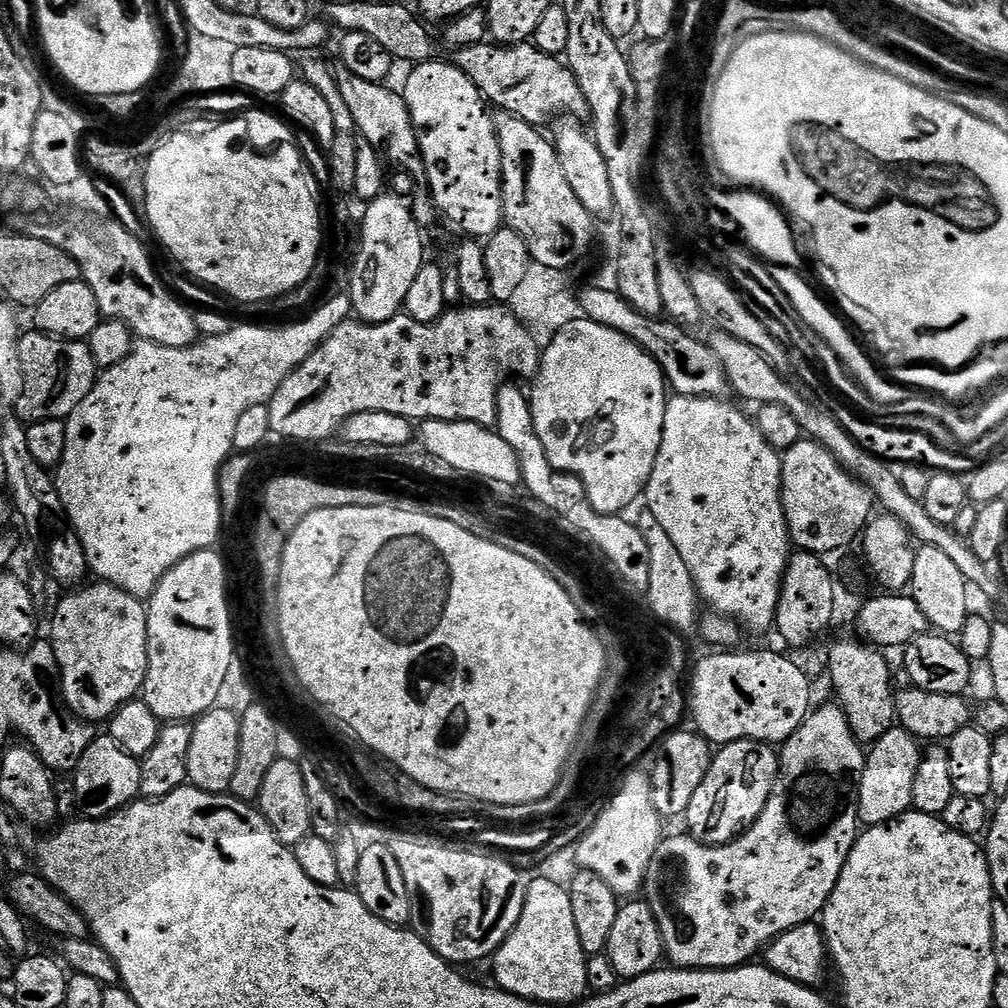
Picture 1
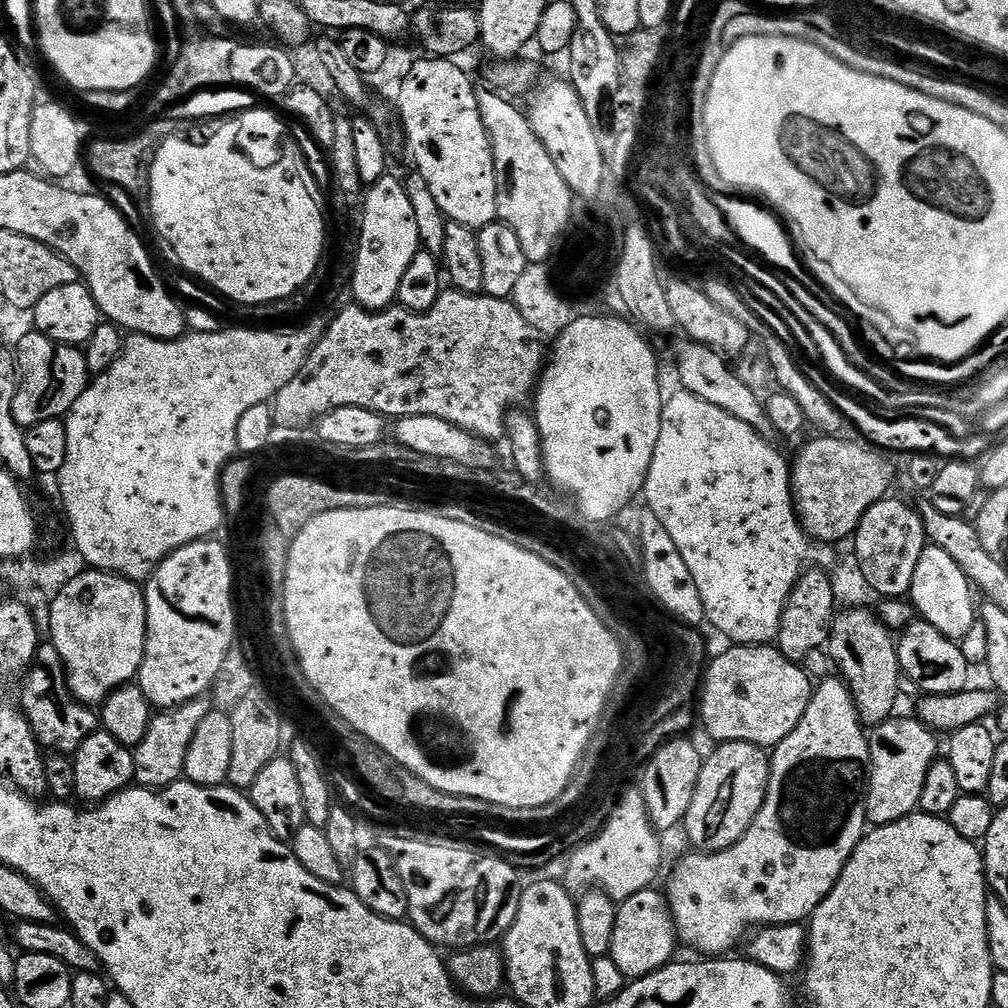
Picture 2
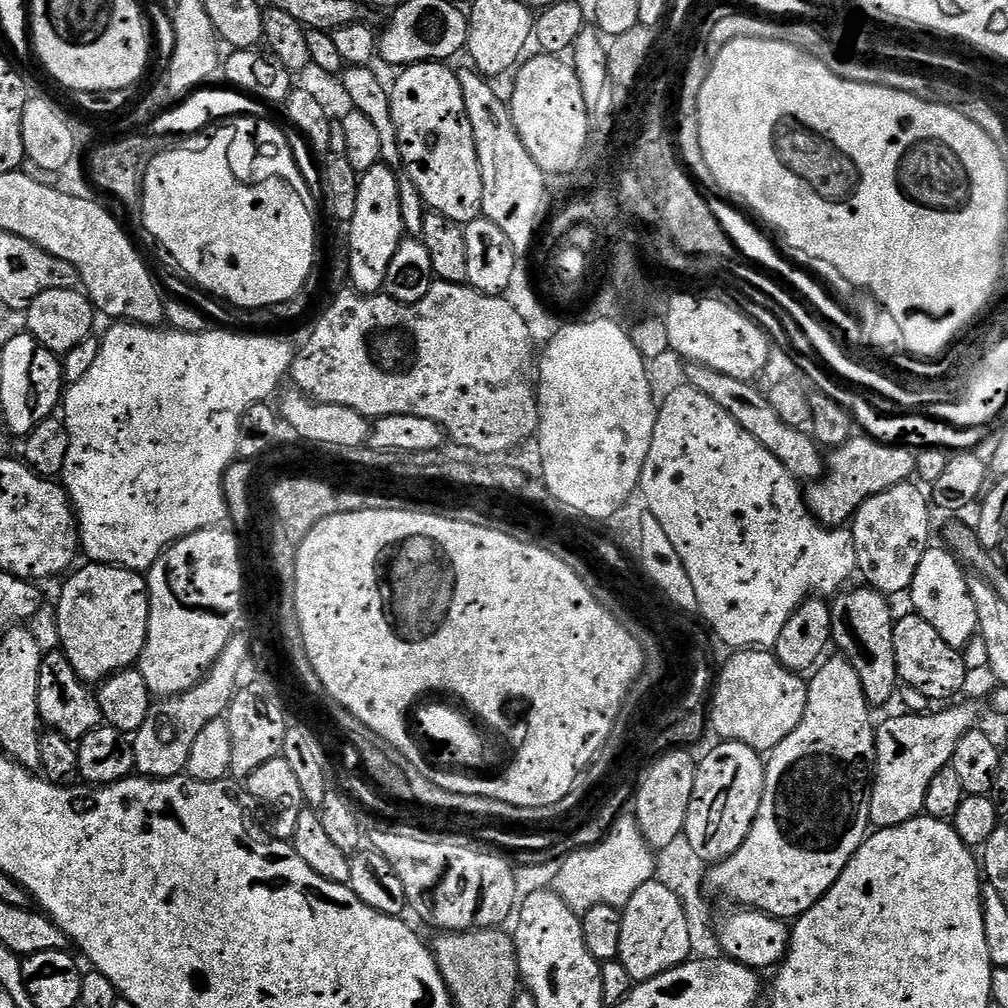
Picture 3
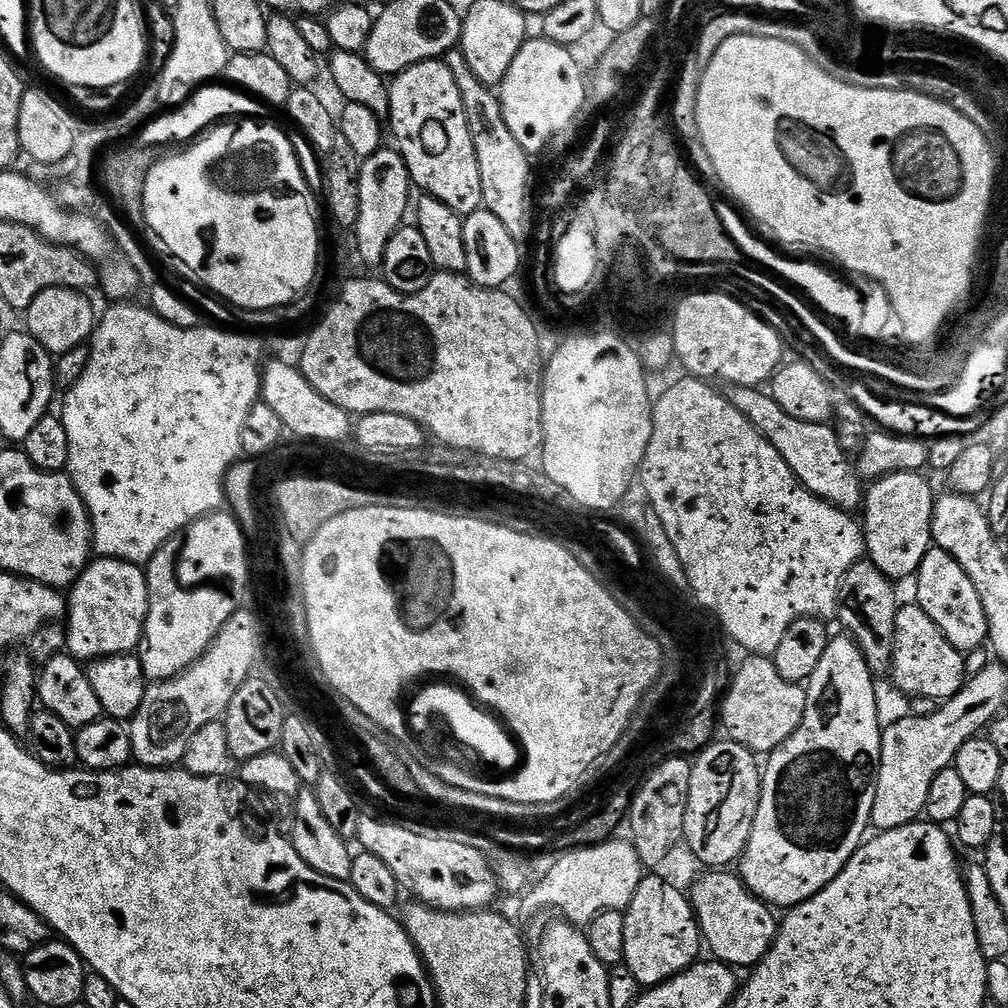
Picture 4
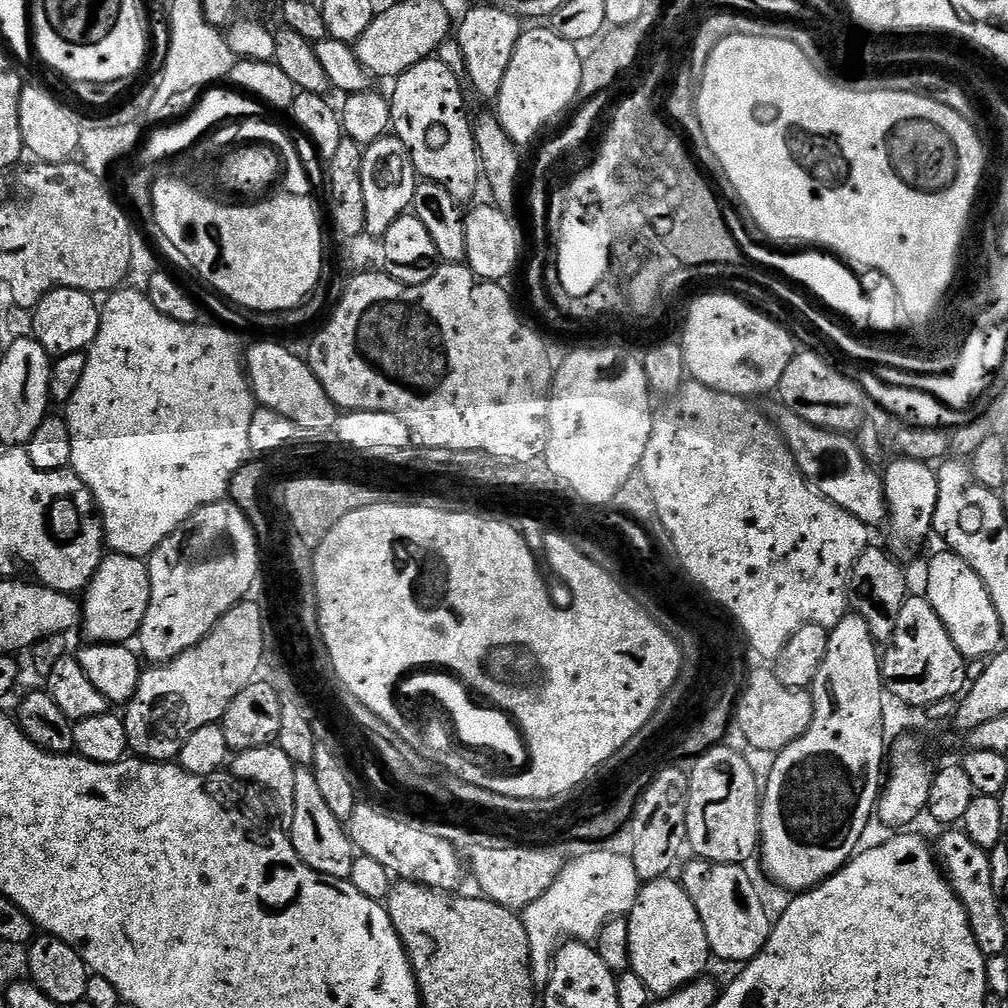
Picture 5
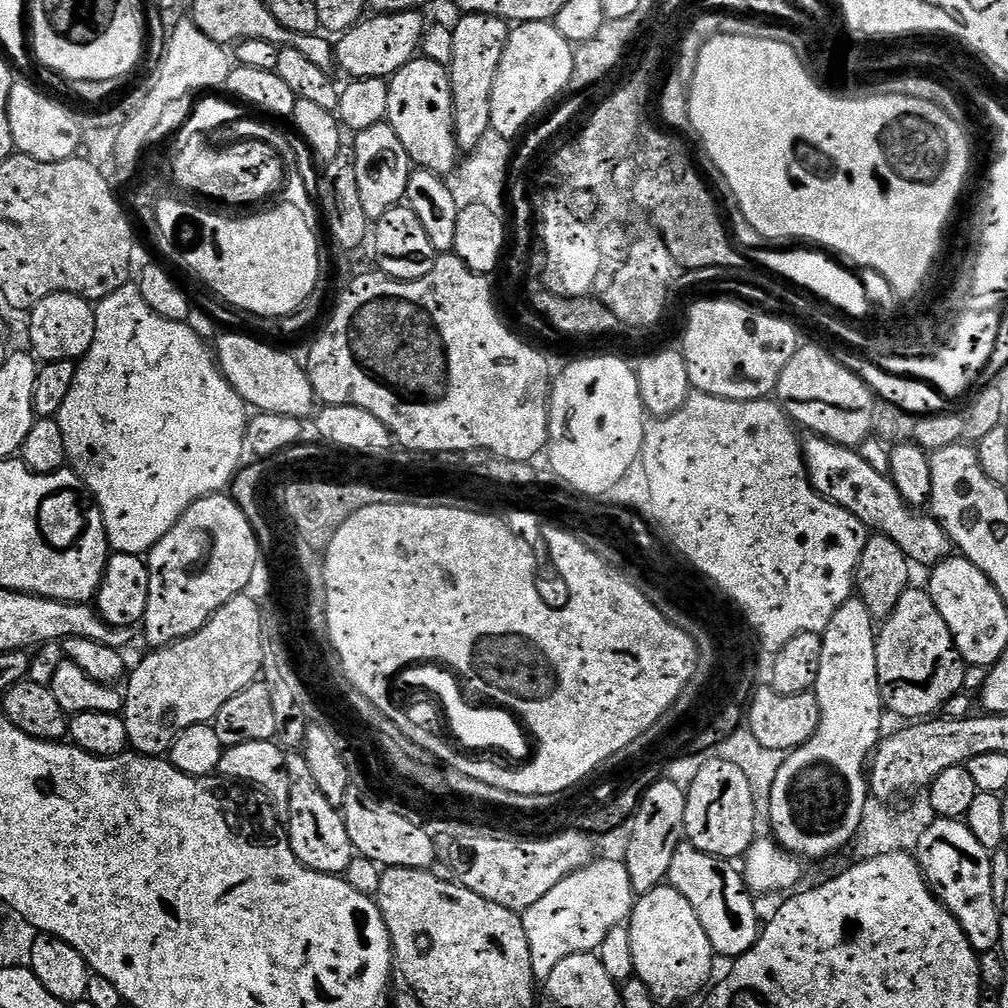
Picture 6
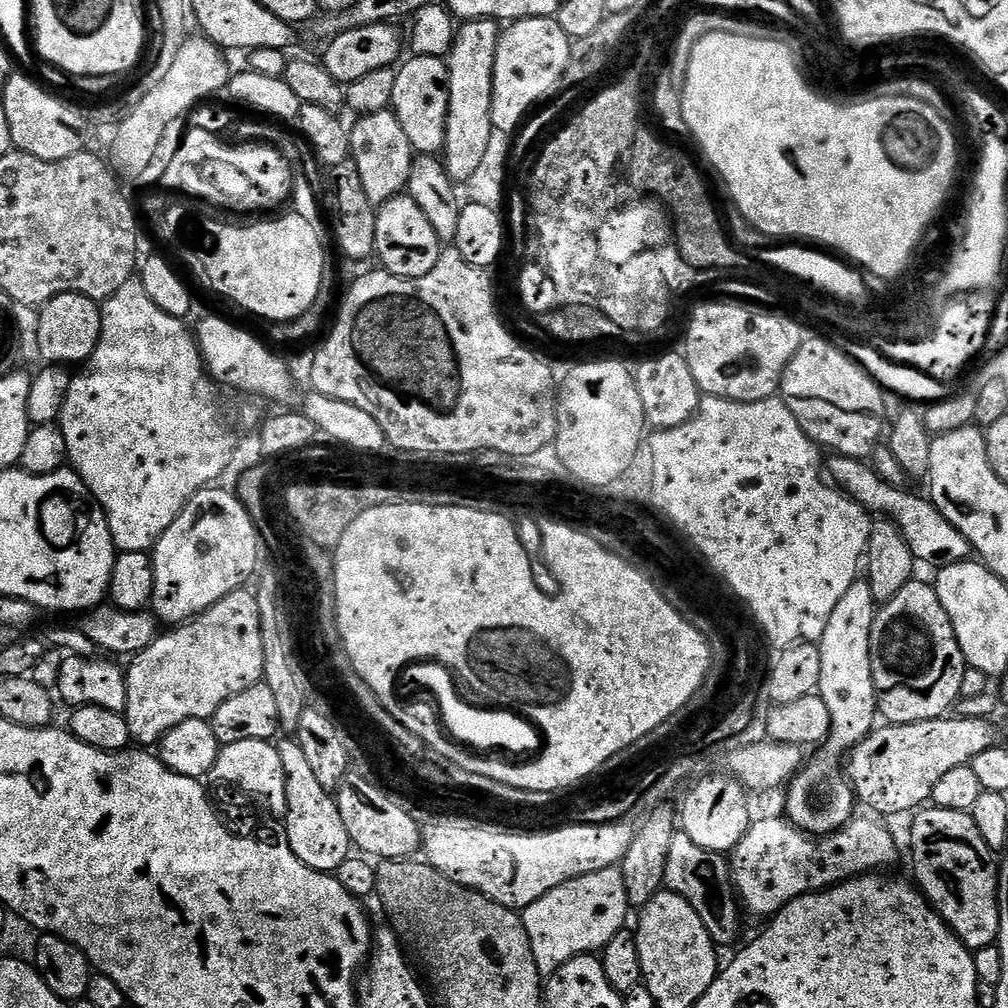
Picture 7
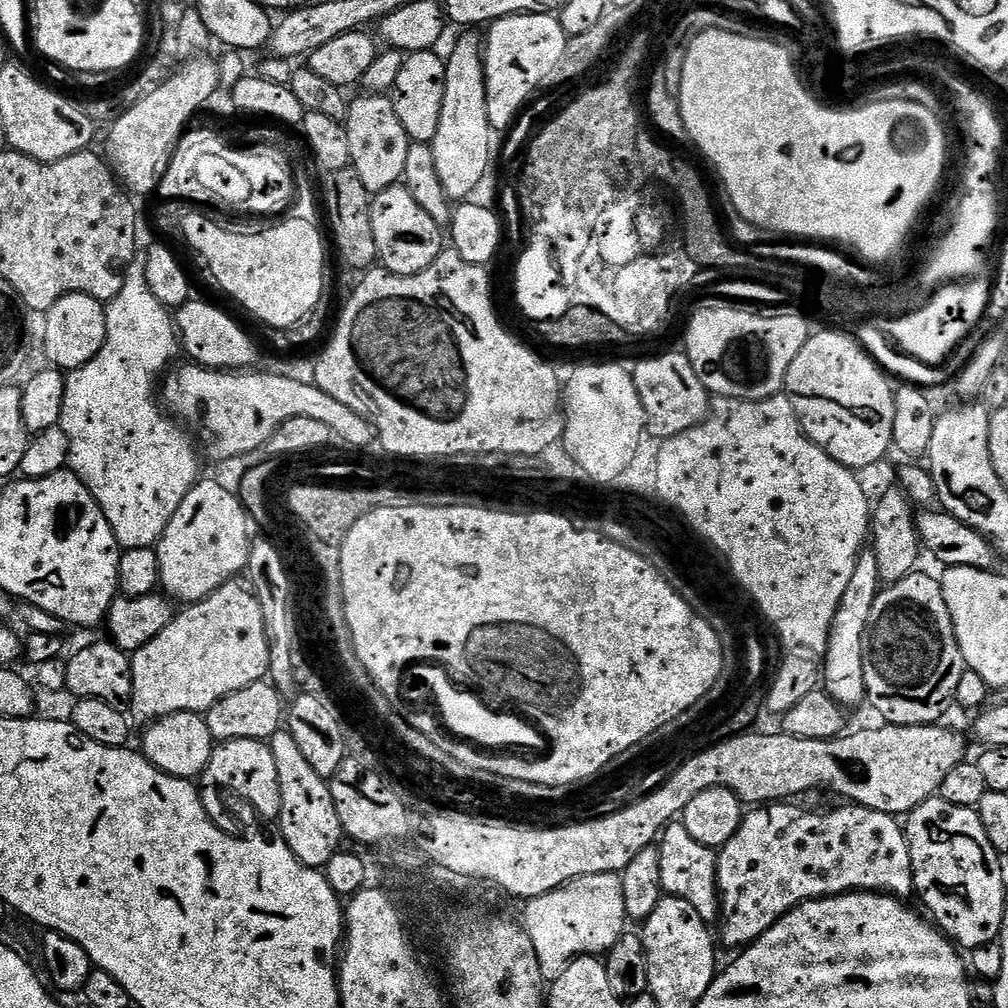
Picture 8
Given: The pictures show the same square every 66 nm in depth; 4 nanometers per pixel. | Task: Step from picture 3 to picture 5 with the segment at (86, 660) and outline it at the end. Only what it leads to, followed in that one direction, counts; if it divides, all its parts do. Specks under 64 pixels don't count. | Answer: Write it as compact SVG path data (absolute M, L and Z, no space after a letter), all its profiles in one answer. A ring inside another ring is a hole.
M112 552L105 555L98 566L94 578L82 593L82 632L88 635L89 641L97 644L123 644L139 637L142 618L146 618L146 610L150 602L150 574L148 565L141 557L127 556Z

